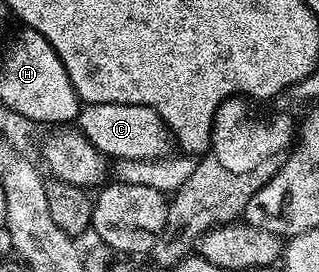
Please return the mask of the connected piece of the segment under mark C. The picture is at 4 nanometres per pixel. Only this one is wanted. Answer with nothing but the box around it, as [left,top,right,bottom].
[76,103,174,160]

